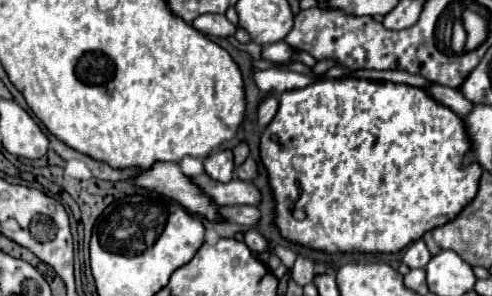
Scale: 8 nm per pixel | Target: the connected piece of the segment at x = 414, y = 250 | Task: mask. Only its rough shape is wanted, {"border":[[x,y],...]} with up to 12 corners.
{"border":[[424,240],[408,246],[402,262],[424,268],[430,256]]}

